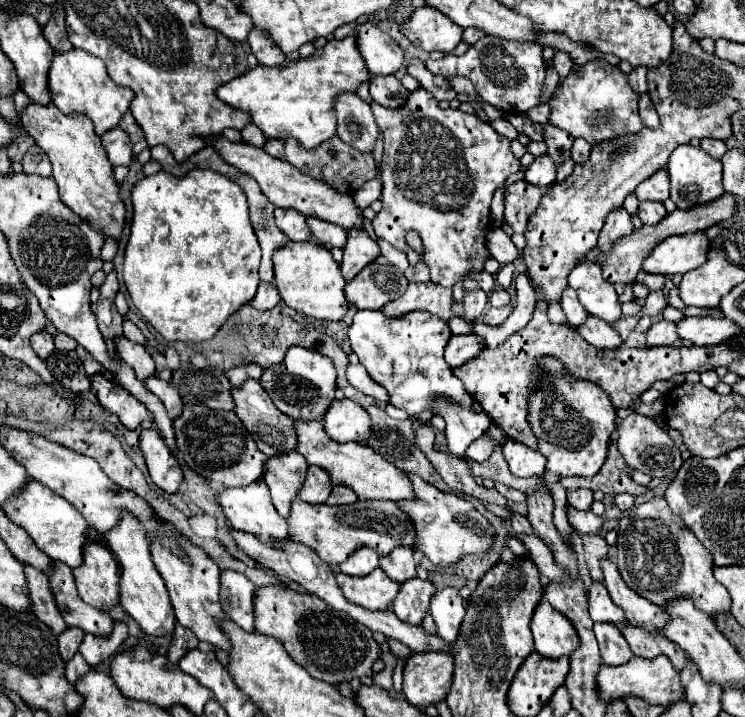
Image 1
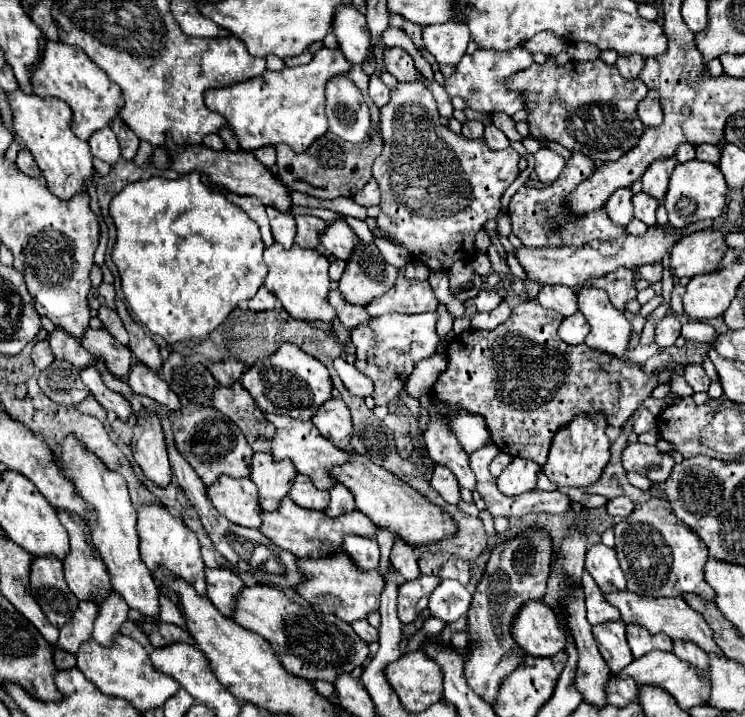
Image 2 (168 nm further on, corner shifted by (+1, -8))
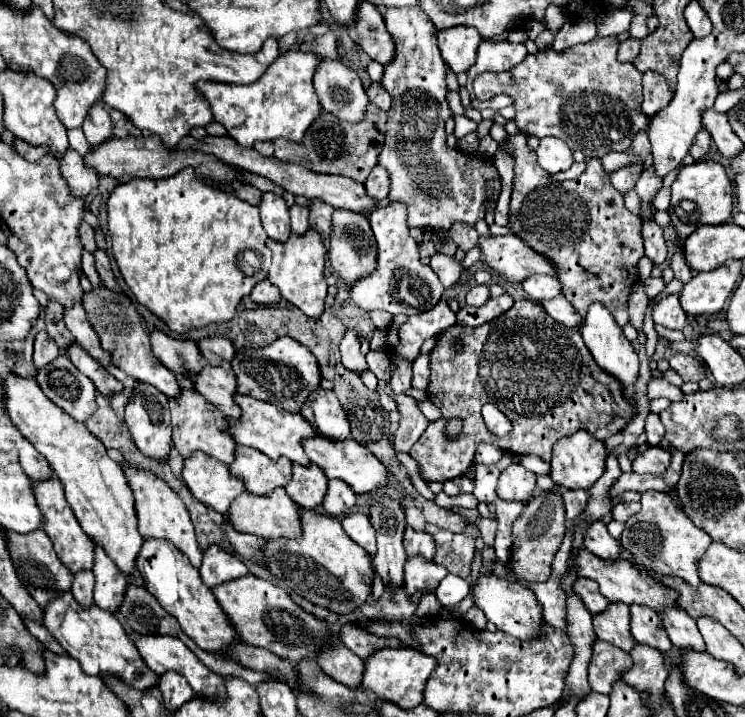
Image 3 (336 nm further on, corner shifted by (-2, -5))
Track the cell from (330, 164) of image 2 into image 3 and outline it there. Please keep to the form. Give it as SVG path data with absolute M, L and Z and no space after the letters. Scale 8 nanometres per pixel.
M368 103L364 121L358 121L356 125L340 121L338 117L332 117L332 113L320 111L320 117L308 127L304 133L304 139L300 143L288 141L288 139L276 139L274 143L274 157L288 163L298 163L306 169L312 169L316 173L332 173L332 175L344 175L354 181L364 183L378 163L378 155L384 143L384 125L386 125L386 113L382 109L376 109L376 105Z

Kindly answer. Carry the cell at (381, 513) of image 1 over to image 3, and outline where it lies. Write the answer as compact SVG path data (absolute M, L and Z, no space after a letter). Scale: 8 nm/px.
M284 487L274 489L268 497L256 497L248 491L244 491L240 497L236 497L236 501L232 501L232 509L228 509L228 513L224 515L224 519L234 525L234 529L240 529L244 533L250 535L258 535L258 537L300 537L300 517L298 517L298 505L290 501L288 493L284 491Z

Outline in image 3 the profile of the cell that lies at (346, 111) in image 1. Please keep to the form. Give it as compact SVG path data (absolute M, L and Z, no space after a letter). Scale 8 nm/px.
M322 59L314 73L314 91L324 111L356 123L364 117L368 95L358 75L342 61Z

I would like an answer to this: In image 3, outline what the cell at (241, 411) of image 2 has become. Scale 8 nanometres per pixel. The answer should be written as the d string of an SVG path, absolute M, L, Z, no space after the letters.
M228 361L218 367L206 365L200 373L196 373L196 377L192 377L192 385L224 415L234 419L240 417L240 407L232 399L236 393L236 375Z

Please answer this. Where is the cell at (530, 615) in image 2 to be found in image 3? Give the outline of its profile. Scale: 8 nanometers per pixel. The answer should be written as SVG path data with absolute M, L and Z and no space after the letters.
M492 573L490 575L480 575L478 583L472 587L472 597L474 597L474 605L500 631L510 633L512 637L518 637L518 639L538 637L540 625L544 623L544 619L542 619L542 607L536 601L534 593L528 587L524 587L522 583L512 583L508 579L496 577Z

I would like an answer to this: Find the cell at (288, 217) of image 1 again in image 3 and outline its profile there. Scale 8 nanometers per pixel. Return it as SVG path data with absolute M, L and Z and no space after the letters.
M262 193L258 209L268 237L284 243L290 235L290 215L284 199L276 193Z

